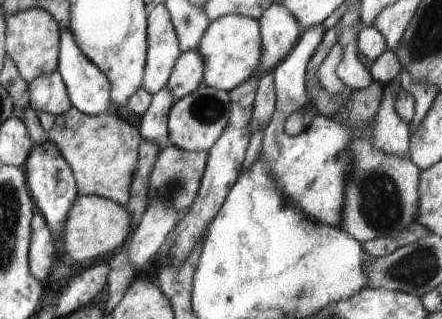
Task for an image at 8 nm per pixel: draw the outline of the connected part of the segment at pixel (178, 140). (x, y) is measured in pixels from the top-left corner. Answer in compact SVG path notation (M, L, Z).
M200 85L198 91L179 100L172 109L169 121L169 134L174 145L188 151L206 151L222 136L230 120L230 94L224 90L217 90Z

